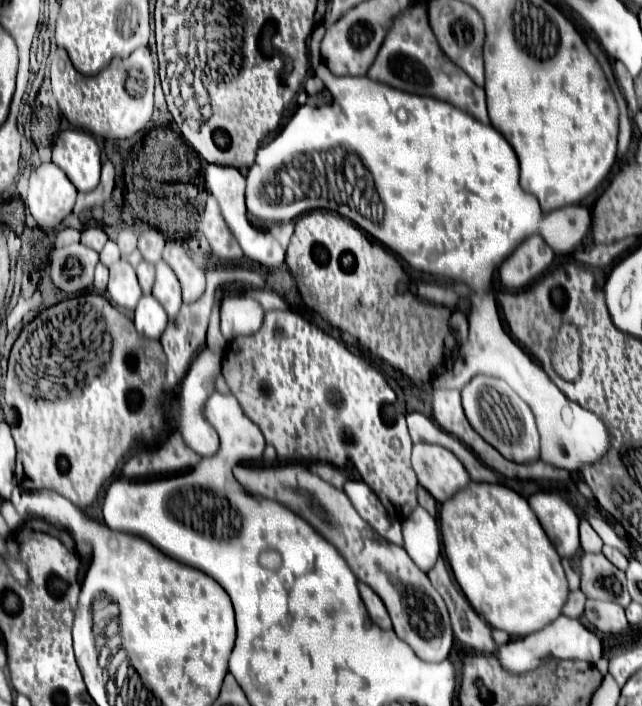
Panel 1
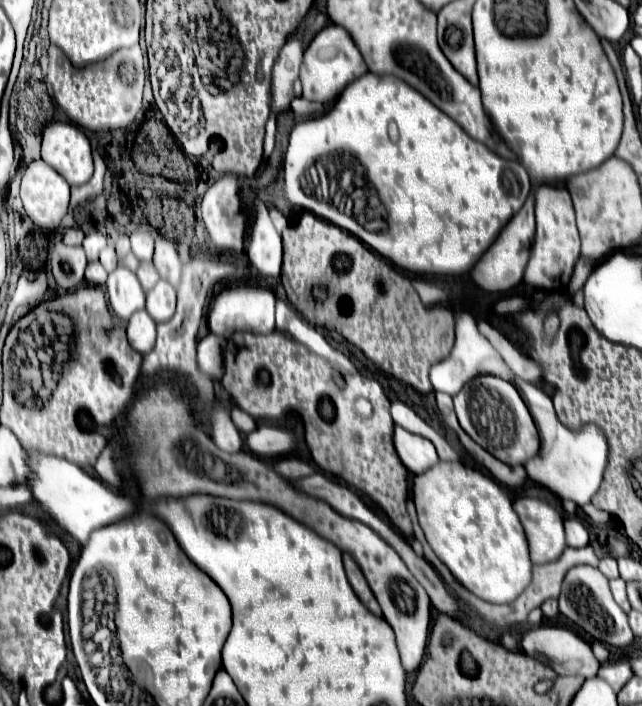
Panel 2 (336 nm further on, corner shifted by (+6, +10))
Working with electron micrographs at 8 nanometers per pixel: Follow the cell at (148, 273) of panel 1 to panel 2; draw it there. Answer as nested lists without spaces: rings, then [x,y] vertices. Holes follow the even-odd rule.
[[[140,263],[136,275],[138,275],[140,285],[142,285],[144,291],[150,291],[150,289],[158,283],[158,279],[160,279],[160,275],[158,275],[158,271],[154,269],[152,263]]]

